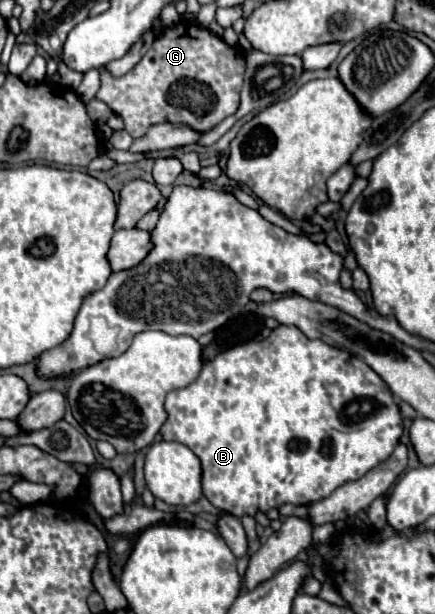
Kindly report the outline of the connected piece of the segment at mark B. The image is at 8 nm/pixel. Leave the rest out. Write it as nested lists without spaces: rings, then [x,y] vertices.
[[[277,326],[265,340],[259,342],[247,342],[235,348],[229,348],[221,354],[217,354],[211,362],[207,362],[195,382],[191,382],[187,388],[173,390],[167,394],[165,410],[169,412],[167,422],[161,428],[163,440],[169,442],[181,442],[185,444],[193,454],[199,456],[203,466],[203,494],[205,498],[215,506],[221,508],[237,518],[249,514],[255,516],[255,512],[267,512],[269,508],[279,508],[281,504],[311,504],[321,498],[327,498],[335,488],[345,484],[347,480],[357,480],[363,474],[367,474],[371,468],[381,464],[391,456],[395,450],[395,444],[399,442],[403,434],[403,420],[399,414],[399,406],[389,392],[389,388],[383,384],[383,380],[367,366],[363,360],[337,350],[325,342],[311,340],[299,332],[295,326]]]

